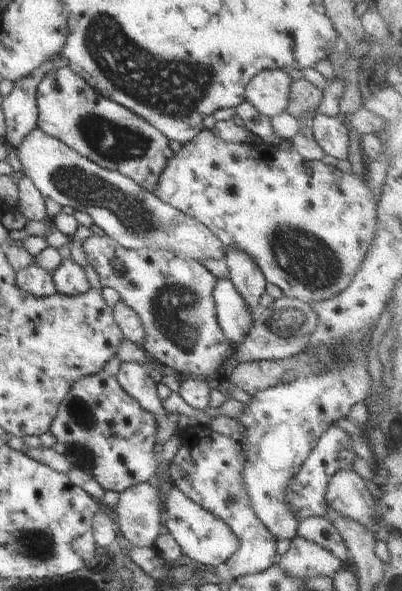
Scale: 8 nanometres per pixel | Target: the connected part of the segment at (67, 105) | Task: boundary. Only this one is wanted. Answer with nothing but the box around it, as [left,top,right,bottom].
[36,65,174,193]

